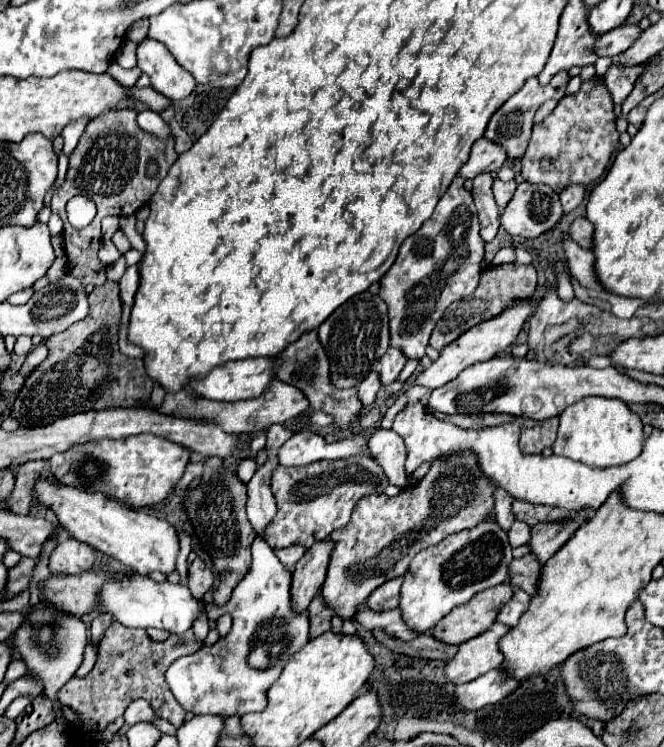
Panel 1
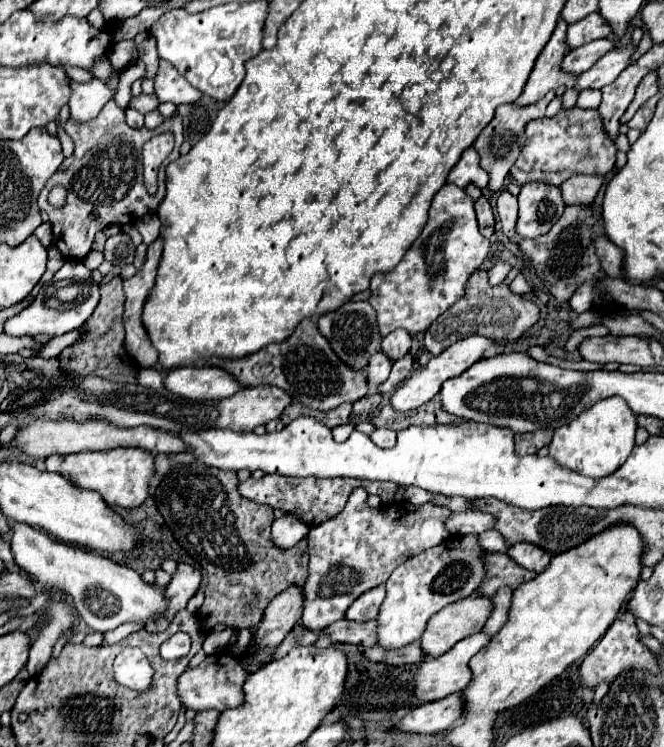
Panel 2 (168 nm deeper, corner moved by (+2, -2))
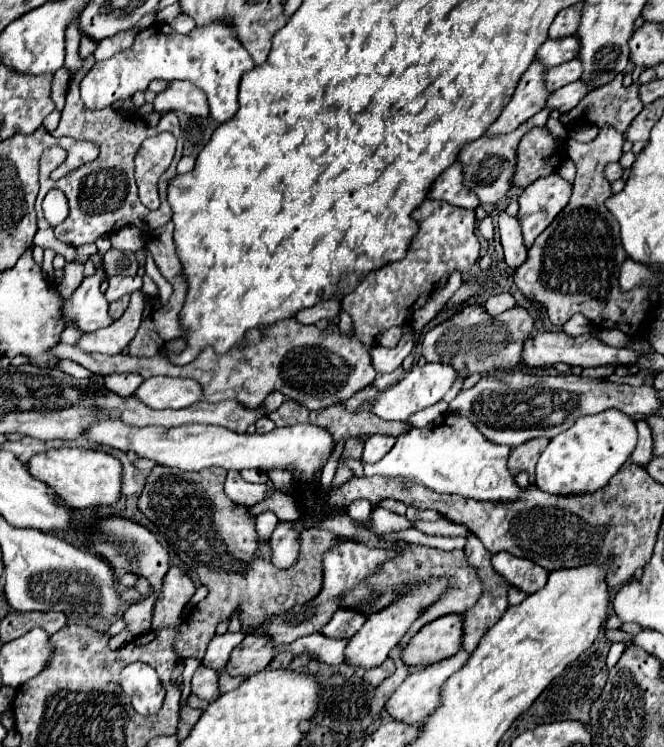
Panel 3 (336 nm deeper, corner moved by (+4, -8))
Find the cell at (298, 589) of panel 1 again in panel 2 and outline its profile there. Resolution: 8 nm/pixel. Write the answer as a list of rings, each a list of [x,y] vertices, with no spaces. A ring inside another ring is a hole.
[[[298,585],[278,593],[264,611],[264,619],[256,631],[256,643],[260,647],[278,647],[288,631],[298,623],[298,617],[302,615],[302,601],[304,593]]]

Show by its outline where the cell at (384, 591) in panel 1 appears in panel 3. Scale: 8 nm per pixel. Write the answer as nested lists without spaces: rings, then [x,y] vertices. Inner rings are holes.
[[[338,609],[336,615],[332,615],[332,619],[320,629],[320,633],[328,635],[330,639],[350,639],[364,625],[364,621],[366,621],[366,615],[362,613]]]

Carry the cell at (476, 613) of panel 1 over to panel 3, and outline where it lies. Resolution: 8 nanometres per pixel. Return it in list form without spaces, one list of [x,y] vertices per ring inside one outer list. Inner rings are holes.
[[[444,615],[424,625],[404,647],[402,661],[406,665],[438,663],[456,655],[462,647],[462,615]]]

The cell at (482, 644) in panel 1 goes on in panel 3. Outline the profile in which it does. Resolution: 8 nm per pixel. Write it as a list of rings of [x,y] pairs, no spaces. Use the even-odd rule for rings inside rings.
[[[458,651],[454,657],[448,657],[444,661],[438,661],[430,667],[426,667],[424,671],[418,671],[418,673],[412,673],[410,677],[404,679],[404,683],[392,693],[392,697],[386,701],[384,709],[388,713],[388,717],[392,717],[394,721],[402,721],[402,723],[408,723],[408,725],[416,725],[416,723],[422,723],[440,703],[440,685],[452,675],[456,673],[468,659],[470,655],[466,651]]]

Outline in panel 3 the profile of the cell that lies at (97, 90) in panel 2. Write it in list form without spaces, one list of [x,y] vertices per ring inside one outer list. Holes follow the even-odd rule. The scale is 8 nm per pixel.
[[[158,21],[140,31],[128,49],[96,63],[82,79],[80,95],[88,109],[104,109],[114,101],[130,99],[136,91],[146,91],[152,79],[188,79],[206,93],[210,115],[218,123],[226,123],[238,111],[238,85],[242,75],[250,69],[254,69],[254,61],[234,37],[228,23],[218,21],[208,27],[196,27],[190,35],[180,35],[168,23]]]

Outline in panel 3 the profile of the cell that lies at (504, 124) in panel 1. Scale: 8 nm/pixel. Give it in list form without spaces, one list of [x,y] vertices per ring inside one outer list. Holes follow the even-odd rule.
[[[542,109],[540,113],[536,113],[534,117],[530,117],[526,123],[522,123],[516,131],[508,133],[508,135],[496,135],[496,137],[480,137],[468,145],[462,147],[462,151],[458,153],[458,161],[464,165],[464,187],[472,189],[476,193],[476,197],[480,199],[480,203],[490,203],[496,205],[498,201],[504,199],[504,195],[508,193],[508,177],[512,175],[512,169],[516,165],[516,149],[520,139],[534,127],[544,127],[546,119],[548,119],[550,111]]]

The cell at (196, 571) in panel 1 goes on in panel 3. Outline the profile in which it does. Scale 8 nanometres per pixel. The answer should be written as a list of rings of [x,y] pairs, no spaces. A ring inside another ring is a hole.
[[[172,565],[162,581],[162,591],[152,611],[152,629],[178,627],[182,623],[182,609],[194,595],[196,587],[190,577],[176,565]]]

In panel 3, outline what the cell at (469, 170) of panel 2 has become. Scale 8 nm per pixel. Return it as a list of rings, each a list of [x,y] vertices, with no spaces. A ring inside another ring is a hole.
[[[458,161],[452,163],[446,171],[442,171],[434,179],[434,183],[430,185],[428,197],[446,201],[446,203],[452,203],[452,205],[464,207],[464,209],[476,209],[480,205],[476,195],[462,185],[462,165]]]

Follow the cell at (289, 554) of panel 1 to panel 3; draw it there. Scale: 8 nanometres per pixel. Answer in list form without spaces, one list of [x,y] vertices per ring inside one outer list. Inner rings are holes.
[[[264,511],[256,517],[256,533],[260,541],[268,541],[268,537],[272,535],[274,527],[278,523],[278,517],[272,511]]]

